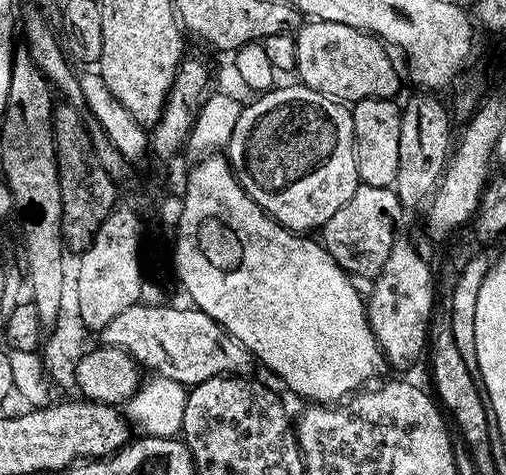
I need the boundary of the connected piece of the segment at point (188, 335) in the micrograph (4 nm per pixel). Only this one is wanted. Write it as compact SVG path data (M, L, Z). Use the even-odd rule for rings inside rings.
M141 301L122 309L110 325L102 332L103 342L109 347L122 347L141 368L178 381L186 389L197 387L202 381L219 375L247 376L254 366L250 352L234 338L214 317L196 310L191 305L185 307L155 307L152 301Z

